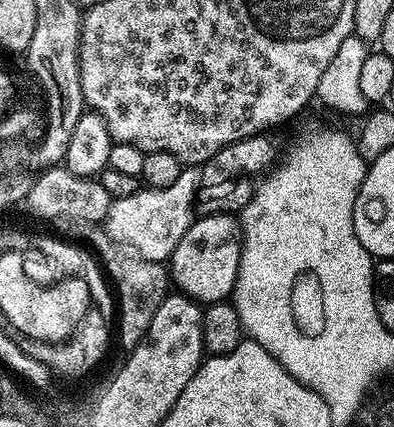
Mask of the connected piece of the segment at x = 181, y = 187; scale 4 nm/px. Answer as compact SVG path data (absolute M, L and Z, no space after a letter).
M197 165L186 166L180 173L175 185L167 185L166 187L146 186L144 189L131 193L131 197L123 197L115 199L112 206L109 207L109 215L104 219L103 226L111 237L115 237L117 241L123 241L127 245L137 247L139 253L143 253L143 257L147 257L156 263L165 263L170 258L175 249L175 245L179 245L179 241L183 241L183 233L187 233L187 229L193 224L195 218L195 204L197 202L197 191L201 188L201 168Z

